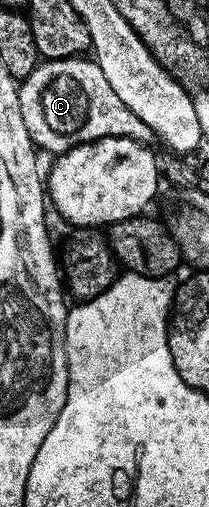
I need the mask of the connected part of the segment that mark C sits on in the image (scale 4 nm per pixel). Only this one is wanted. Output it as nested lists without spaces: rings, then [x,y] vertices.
[[[87,57],[40,61],[33,73],[19,83],[19,100],[25,129],[29,129],[29,137],[40,152],[62,153],[105,137],[125,137],[147,145],[155,137],[149,125],[113,93],[109,81],[105,81],[105,73]]]

